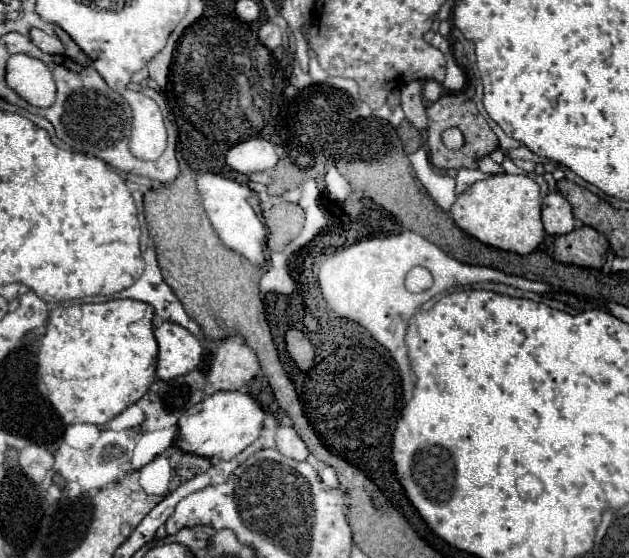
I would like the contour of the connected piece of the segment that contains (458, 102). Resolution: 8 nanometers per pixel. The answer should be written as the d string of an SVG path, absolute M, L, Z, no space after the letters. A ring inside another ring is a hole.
M456 92L456 94L446 94L446 96L440 96L434 104L428 106L426 110L428 114L428 120L430 120L430 128L428 128L428 148L430 148L430 160L436 168L442 168L442 170L450 170L450 168L476 168L476 160L480 156L486 156L490 154L496 146L498 146L498 138L494 136L492 128L488 126L488 122L480 116L474 100L472 100L472 94L468 92ZM448 128L458 128L462 134L464 134L464 146L456 152L444 148L444 144L440 142L440 134Z

